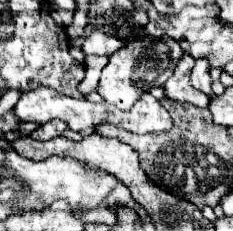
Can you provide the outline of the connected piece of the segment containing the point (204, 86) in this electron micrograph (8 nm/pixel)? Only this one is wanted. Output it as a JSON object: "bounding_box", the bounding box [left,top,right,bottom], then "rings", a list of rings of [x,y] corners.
{"bounding_box":[190,60,214,98],"rings":[[[196,60],[196,66],[192,68],[190,80],[192,80],[192,86],[194,86],[196,90],[200,90],[200,92],[204,92],[208,98],[212,98],[212,96],[214,96],[214,94],[212,94],[212,88],[210,88],[212,78],[210,78],[208,70],[210,70],[208,60]]]}

